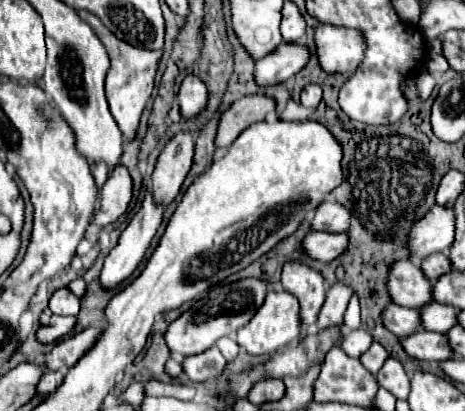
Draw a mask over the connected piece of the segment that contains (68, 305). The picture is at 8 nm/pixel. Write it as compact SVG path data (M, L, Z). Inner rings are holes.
M58 289L50 297L50 311L54 315L76 315L80 311L80 297L76 297L70 289Z

